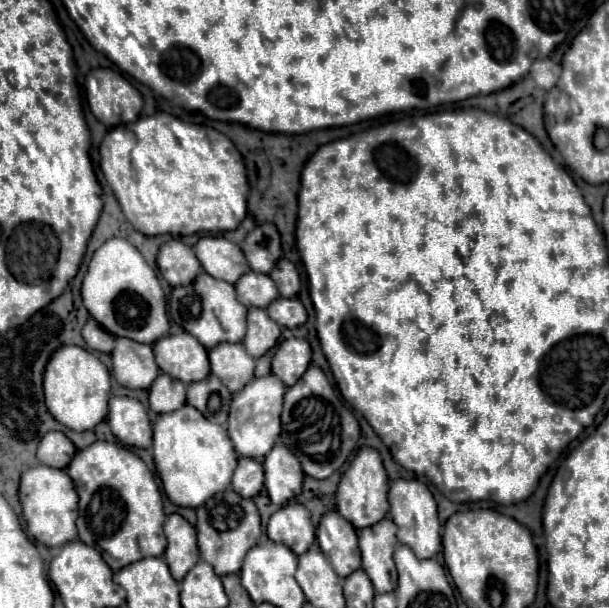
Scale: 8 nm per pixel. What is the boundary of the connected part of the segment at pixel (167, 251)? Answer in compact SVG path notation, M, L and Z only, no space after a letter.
M168 240L166 244L162 244L156 262L160 274L172 286L184 286L186 282L192 282L200 272L200 262L196 254L180 240Z

